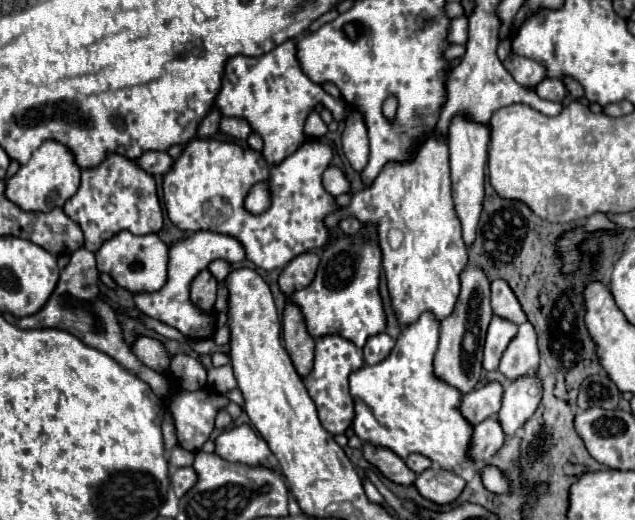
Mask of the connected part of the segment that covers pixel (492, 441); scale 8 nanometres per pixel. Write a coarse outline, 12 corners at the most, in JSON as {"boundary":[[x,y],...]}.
{"boundary":[[498,418],[474,428],[470,456],[488,460],[504,444]]}

